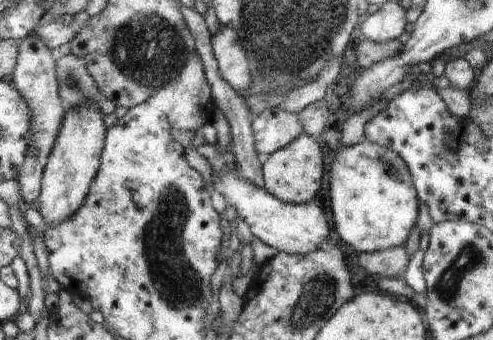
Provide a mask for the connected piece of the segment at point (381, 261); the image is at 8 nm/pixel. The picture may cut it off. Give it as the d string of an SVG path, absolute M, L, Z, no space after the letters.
M403 245L381 252L361 253L358 261L367 273L382 277L404 277L410 258L407 258Z

